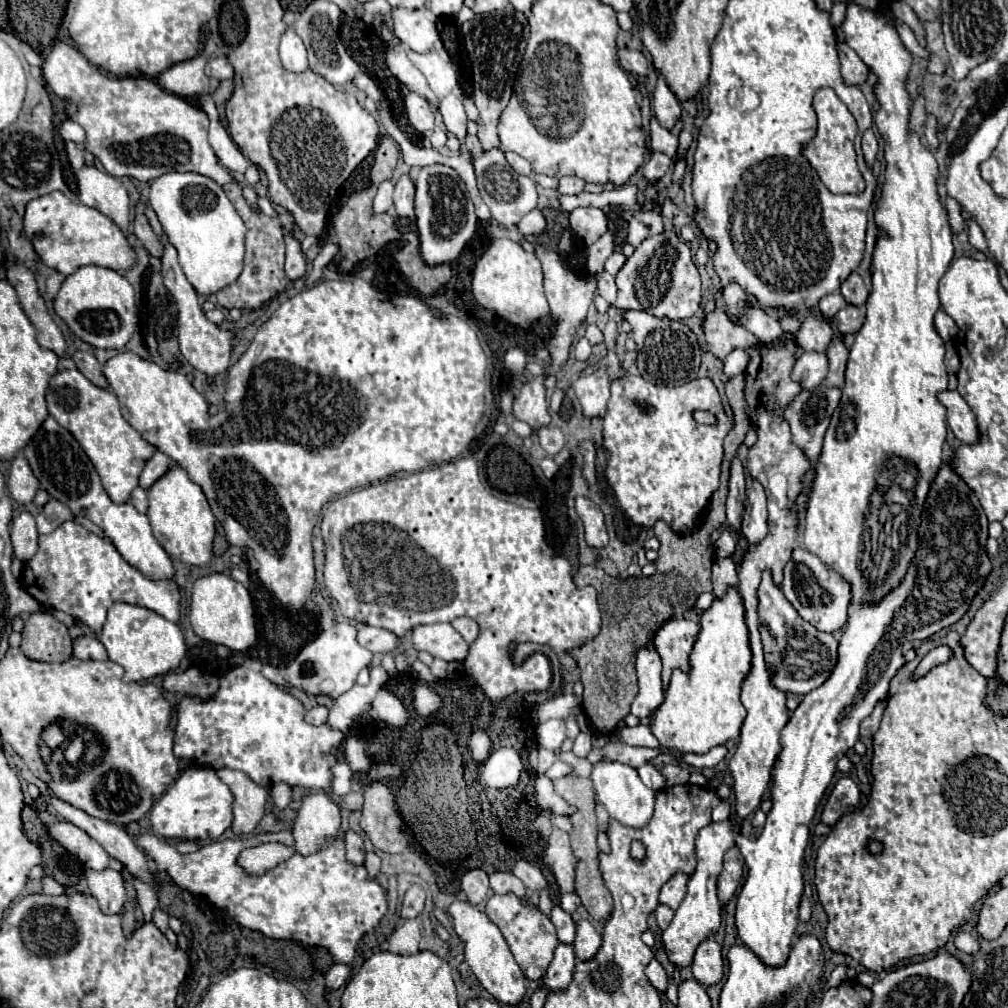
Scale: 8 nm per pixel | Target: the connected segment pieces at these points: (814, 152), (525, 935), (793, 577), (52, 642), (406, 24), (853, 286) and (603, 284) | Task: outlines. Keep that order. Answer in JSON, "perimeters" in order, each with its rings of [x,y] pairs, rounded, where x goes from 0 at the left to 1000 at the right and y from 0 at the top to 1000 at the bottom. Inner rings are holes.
{"perimeters":[[[[817,86],[812,88],[808,94],[808,108],[812,114],[812,132],[802,142],[798,154],[804,160],[804,164],[812,170],[815,182],[825,191],[855,191],[857,189],[857,178],[849,164],[849,150],[847,150],[847,138],[851,132],[849,120],[839,108],[839,104],[831,98],[831,94]]],[[[488,888],[482,896],[482,908],[494,918],[496,926],[500,928],[512,955],[516,957],[518,965],[526,971],[526,973],[536,973],[548,953],[550,941],[554,939],[554,930],[550,924],[548,914],[534,904],[534,900],[530,900],[526,894],[518,896],[512,888]]],[[[790,543],[786,547],[786,553],[778,563],[776,586],[780,594],[788,600],[788,604],[794,608],[794,612],[800,614],[804,620],[808,620],[812,626],[825,628],[837,622],[843,600],[843,580],[819,559],[815,559],[808,549],[796,543]]],[[[46,606],[32,608],[22,626],[20,646],[34,656],[62,658],[71,652],[71,634],[65,620]]],[[[391,9],[391,33],[393,37],[413,53],[425,53],[431,47],[433,39],[433,25],[431,17],[425,9]]],[[[849,269],[835,281],[833,289],[843,303],[857,303],[861,297],[861,287]]],[[[597,271],[595,277],[593,277],[593,291],[603,299],[607,301],[609,295],[611,295],[611,281],[609,281],[609,275],[605,271]]]]}

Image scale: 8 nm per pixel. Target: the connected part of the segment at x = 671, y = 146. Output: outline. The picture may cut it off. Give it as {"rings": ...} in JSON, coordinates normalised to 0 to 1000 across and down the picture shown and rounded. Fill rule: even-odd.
{"rings":[[[650,116],[645,118],[646,146],[669,159],[673,148],[673,136],[668,134],[664,129],[658,127]]]}

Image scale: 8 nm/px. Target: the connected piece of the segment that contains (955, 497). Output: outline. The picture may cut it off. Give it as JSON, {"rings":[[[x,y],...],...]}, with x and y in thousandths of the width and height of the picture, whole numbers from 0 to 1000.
{"rings":[[[937,457],[923,481],[919,499],[915,503],[915,519],[911,525],[911,547],[903,557],[899,574],[891,582],[887,582],[887,586],[883,586],[883,590],[879,590],[875,598],[847,598],[843,602],[843,614],[831,640],[831,658],[827,666],[812,684],[796,691],[784,715],[774,725],[776,745],[766,763],[766,783],[764,783],[766,803],[760,811],[758,824],[750,834],[742,834],[738,828],[732,828],[730,832],[730,838],[742,860],[740,874],[732,888],[730,920],[738,938],[742,938],[760,957],[772,959],[782,951],[790,918],[792,918],[792,896],[796,890],[796,876],[798,876],[796,854],[804,832],[804,816],[808,813],[812,797],[815,795],[819,781],[827,771],[829,755],[837,751],[837,747],[843,741],[847,741],[847,737],[851,735],[853,715],[865,707],[865,703],[873,693],[879,693],[883,674],[897,660],[897,656],[891,658],[891,654],[895,654],[893,642],[897,640],[897,634],[917,636],[927,628],[931,628],[933,624],[946,620],[958,610],[964,594],[976,582],[978,572],[984,566],[984,557],[978,549],[978,535],[980,535],[980,515],[968,489],[948,469],[944,457]]]}

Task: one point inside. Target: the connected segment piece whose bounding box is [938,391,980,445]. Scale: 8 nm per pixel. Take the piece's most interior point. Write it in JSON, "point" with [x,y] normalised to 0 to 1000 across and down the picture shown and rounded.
{"point":[953,416]}

